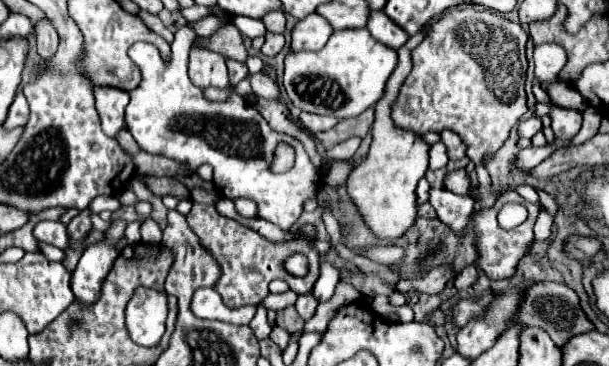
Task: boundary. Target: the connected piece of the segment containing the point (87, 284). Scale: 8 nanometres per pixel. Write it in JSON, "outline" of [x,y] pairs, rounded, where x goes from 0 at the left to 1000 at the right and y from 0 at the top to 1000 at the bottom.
{"outline":[[[184,601],[184,623],[171,639],[174,656],[138,683],[118,749],[118,792],[128,825],[148,831],[161,820],[167,760],[174,760],[174,743],[187,727],[187,710],[194,705],[187,667],[204,645],[204,623],[204,601]]]}

